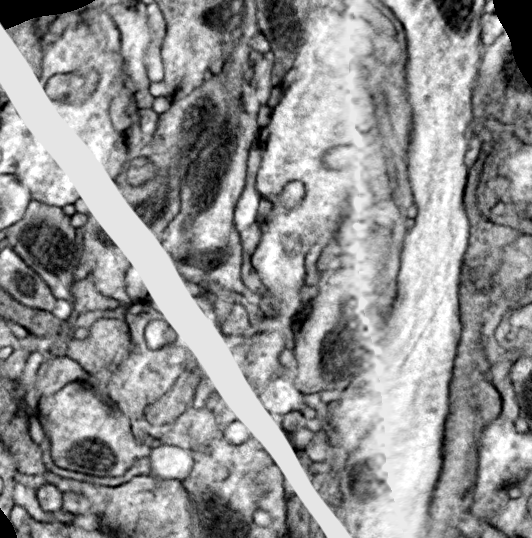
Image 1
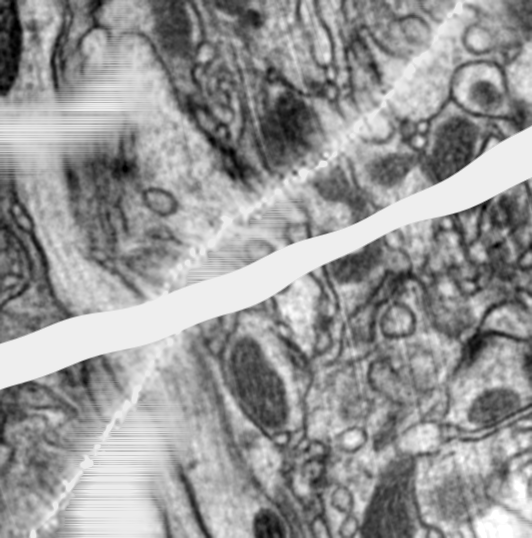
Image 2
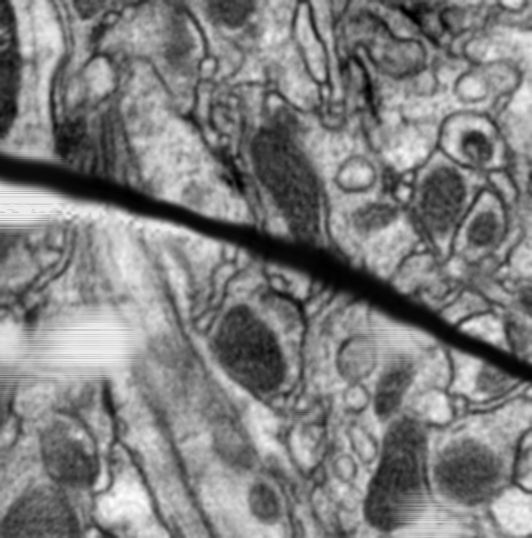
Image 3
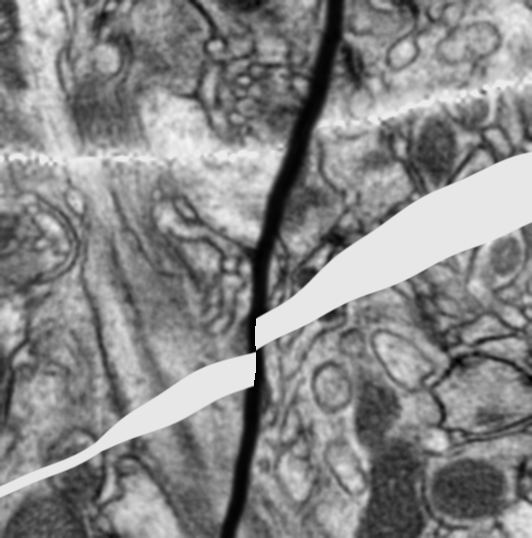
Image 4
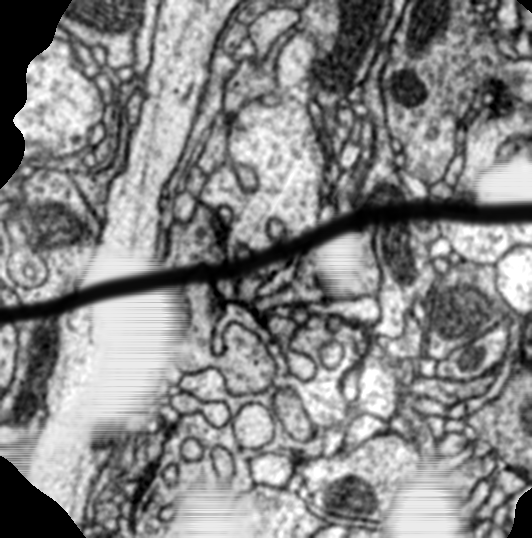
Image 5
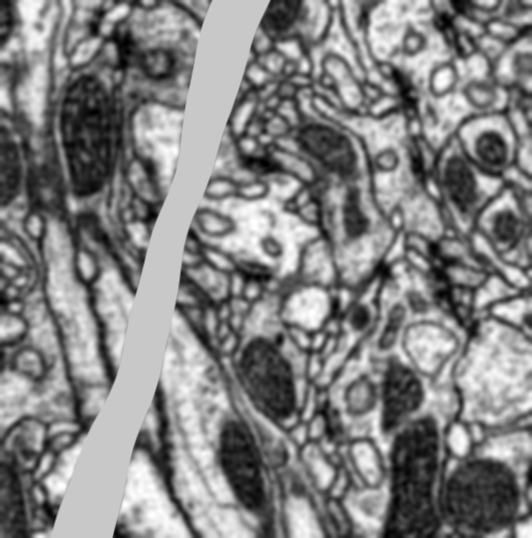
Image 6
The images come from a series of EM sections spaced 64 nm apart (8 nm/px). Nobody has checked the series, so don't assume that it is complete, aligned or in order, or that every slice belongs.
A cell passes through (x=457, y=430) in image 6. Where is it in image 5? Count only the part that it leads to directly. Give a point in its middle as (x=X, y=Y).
(x=271, y=471)

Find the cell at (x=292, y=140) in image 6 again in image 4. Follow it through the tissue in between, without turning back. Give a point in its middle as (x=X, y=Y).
(x=305, y=209)

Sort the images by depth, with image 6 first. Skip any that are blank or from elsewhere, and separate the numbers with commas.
6, 4, 3, 2, 1, 5

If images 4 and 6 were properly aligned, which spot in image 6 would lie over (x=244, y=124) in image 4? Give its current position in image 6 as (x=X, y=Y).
(x=272, y=142)

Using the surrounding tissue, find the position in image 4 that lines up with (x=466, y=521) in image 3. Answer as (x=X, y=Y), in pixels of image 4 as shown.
(x=470, y=532)

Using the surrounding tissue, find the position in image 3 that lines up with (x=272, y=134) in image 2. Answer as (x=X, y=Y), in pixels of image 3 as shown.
(x=266, y=144)

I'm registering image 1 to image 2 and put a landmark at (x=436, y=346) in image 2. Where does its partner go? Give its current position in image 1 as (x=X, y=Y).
(x=131, y=373)

